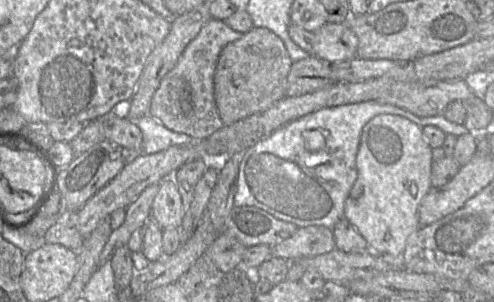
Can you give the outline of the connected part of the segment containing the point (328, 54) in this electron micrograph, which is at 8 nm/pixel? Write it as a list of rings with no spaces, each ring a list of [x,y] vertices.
[[[325,23],[314,32],[312,55],[329,63],[357,56],[358,39],[344,23]]]

